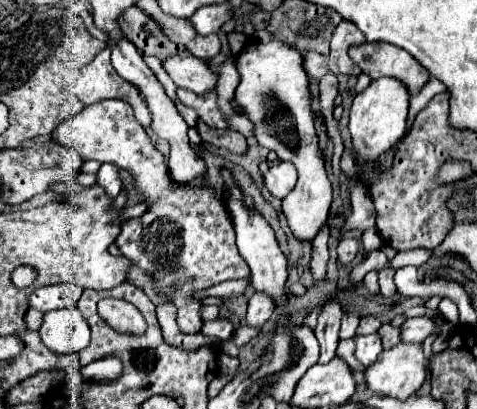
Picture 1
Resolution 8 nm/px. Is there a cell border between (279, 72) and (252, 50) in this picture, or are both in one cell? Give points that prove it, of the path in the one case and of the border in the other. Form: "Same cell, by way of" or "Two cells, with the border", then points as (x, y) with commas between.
Same cell, by way of (263, 65)

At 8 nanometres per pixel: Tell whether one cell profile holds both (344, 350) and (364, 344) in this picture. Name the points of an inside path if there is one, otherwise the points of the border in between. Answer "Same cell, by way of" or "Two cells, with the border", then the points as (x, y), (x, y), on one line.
Two cells, with the border (353, 338), (355, 344), (354, 356), (359, 360), (359, 363), (362, 363), (364, 366), (366, 366)

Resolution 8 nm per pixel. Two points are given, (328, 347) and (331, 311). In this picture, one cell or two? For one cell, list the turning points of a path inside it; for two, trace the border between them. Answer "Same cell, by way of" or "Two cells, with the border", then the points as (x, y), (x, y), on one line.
Same cell, by way of (336, 327)

